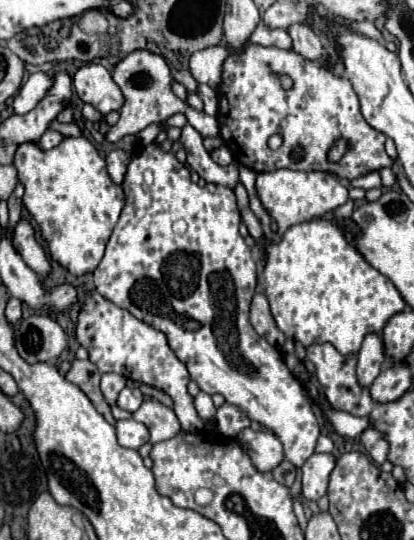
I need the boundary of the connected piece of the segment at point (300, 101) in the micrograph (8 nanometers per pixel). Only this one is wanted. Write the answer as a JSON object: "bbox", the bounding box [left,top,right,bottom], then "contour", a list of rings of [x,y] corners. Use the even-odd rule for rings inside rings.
{"bbox":[219,44,393,180],"contour":[[[249,44],[243,54],[229,56],[223,64],[223,82],[219,86],[219,128],[223,144],[233,152],[235,160],[255,172],[271,172],[275,168],[295,168],[295,170],[333,170],[339,178],[355,180],[359,176],[365,176],[373,170],[381,170],[385,166],[393,166],[393,160],[385,152],[385,134],[379,134],[375,128],[371,128],[361,110],[359,110],[359,98],[355,90],[351,88],[351,82],[347,78],[339,78],[333,72],[319,68],[319,64],[311,64],[311,60],[303,60],[295,50],[281,50],[281,48],[267,48],[259,44]],[[277,74],[287,74],[293,80],[291,90],[283,90]],[[273,134],[281,134],[283,144],[277,150],[271,150],[267,146],[267,140]],[[345,138],[349,144],[349,150],[339,162],[329,162],[327,154],[329,148],[335,144],[335,140]],[[301,146],[303,158],[301,162],[293,162],[293,150]]]}

